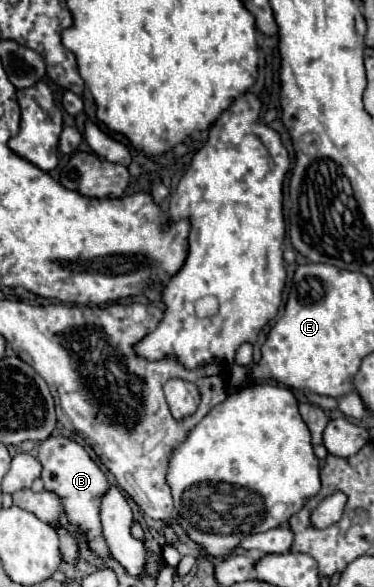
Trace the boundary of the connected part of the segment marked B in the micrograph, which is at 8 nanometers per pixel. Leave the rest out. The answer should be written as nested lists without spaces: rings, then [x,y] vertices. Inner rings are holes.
[[[51,435],[47,441],[43,441],[39,445],[37,459],[43,465],[41,479],[45,483],[45,489],[55,491],[61,497],[61,503],[65,507],[65,513],[67,513],[69,521],[79,525],[79,529],[83,529],[87,533],[89,547],[97,555],[107,557],[109,549],[107,549],[107,543],[103,541],[101,521],[99,521],[101,495],[105,495],[105,491],[109,489],[105,473],[97,467],[97,463],[89,457],[89,453],[77,441],[71,441],[63,435]]]

